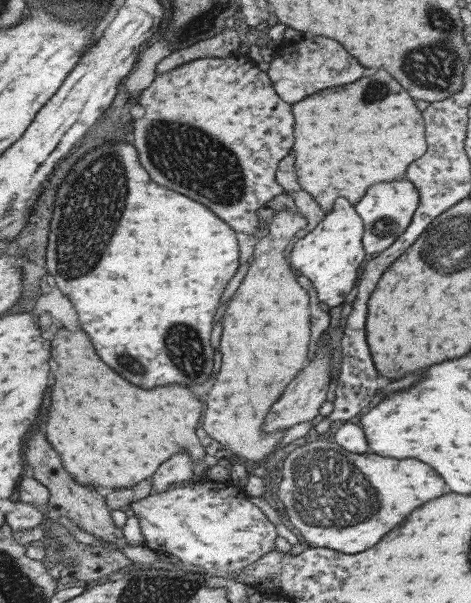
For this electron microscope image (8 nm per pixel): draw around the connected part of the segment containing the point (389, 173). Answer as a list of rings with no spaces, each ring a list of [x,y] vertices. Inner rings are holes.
[[[369,70],[353,86],[313,94],[305,102],[297,102],[293,112],[297,118],[295,154],[299,180],[325,213],[333,210],[339,196],[349,198],[355,205],[373,184],[403,178],[407,164],[426,149],[419,110],[385,70]]]

